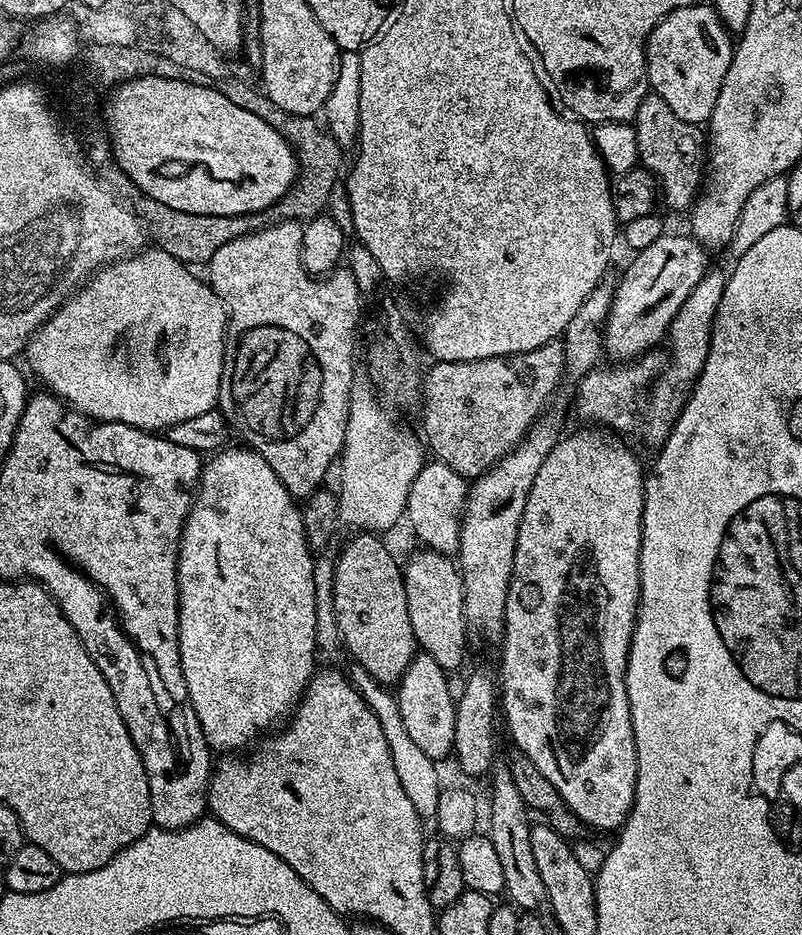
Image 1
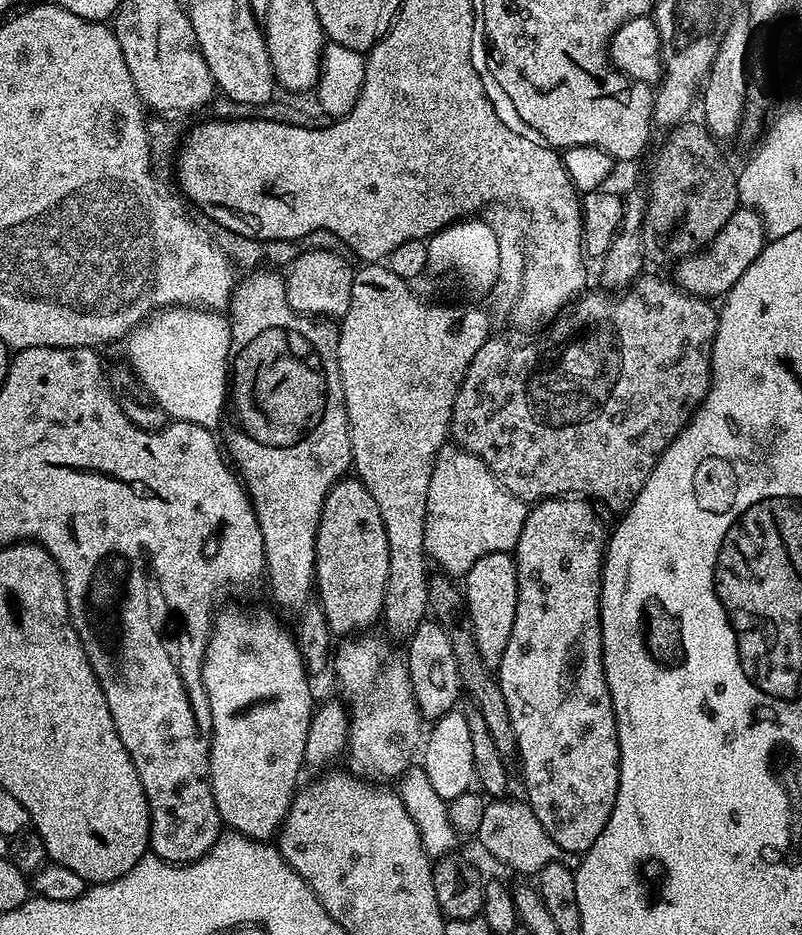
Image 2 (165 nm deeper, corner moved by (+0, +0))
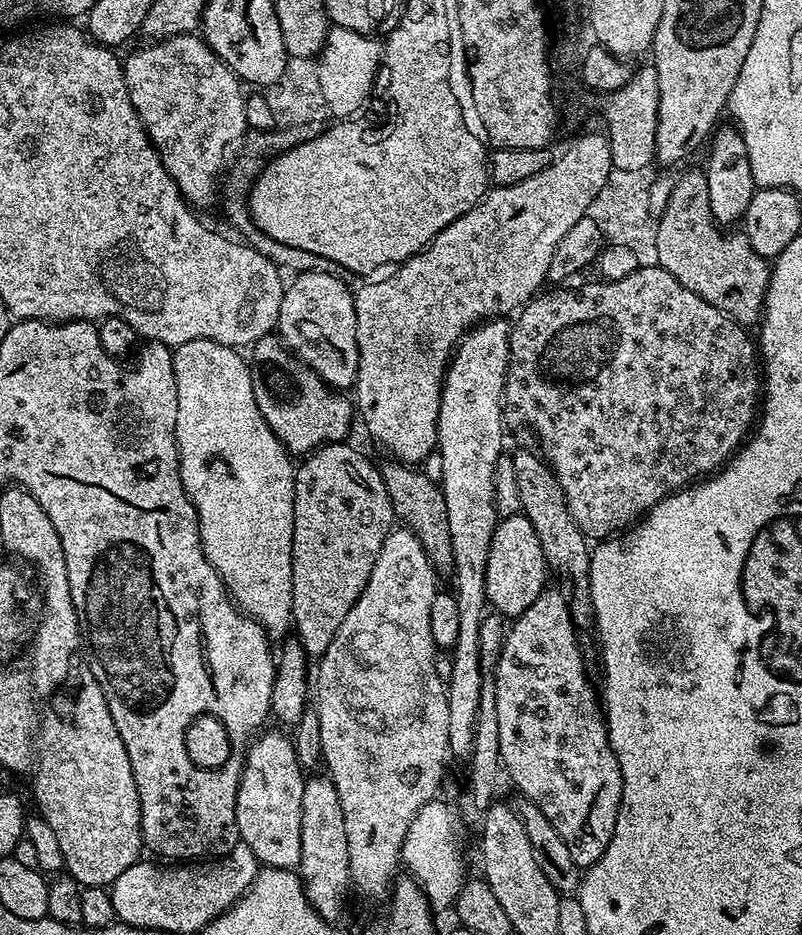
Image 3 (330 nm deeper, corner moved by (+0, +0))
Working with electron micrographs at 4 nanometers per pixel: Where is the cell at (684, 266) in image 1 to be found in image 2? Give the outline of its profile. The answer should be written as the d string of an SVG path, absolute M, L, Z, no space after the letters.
M737 206L734 214L730 214L730 222L726 222L726 226L713 238L705 251L685 256L675 265L674 283L677 288L690 293L691 296L723 298L732 289L734 282L738 282L738 278L746 274L758 254L762 254L765 243L764 223L760 215L753 208Z

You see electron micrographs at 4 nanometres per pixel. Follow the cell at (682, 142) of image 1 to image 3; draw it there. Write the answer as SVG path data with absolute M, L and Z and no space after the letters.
M703 171L684 172L671 185L657 230L657 248L657 265L682 282L686 290L698 294L739 324L752 326L761 319L772 277L769 261L750 246L743 231L722 230L717 224L710 210L710 194Z

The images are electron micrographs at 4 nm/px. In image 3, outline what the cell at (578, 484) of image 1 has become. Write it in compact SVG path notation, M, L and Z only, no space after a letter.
M545 590L522 615L515 617L515 619L511 621L510 627L507 629L504 644L501 646L500 661L497 664L496 708L498 712L500 763L503 771L506 773L506 776L508 772L509 778L516 783L516 788L520 791L519 795L523 797L523 799L532 802L534 806L542 810L542 814L549 819L550 825L554 826L559 837L562 838L562 842L564 842L567 849L570 850L570 855L578 868L580 870L586 870L594 862L598 862L598 858L602 858L606 846L610 846L610 838L614 834L614 822L618 818L624 783L622 782L620 763L608 741L608 725L602 711L601 701L598 699L597 689L595 692L595 690L588 685L588 672L584 669L584 656L580 653L580 640L576 635L578 635L578 629L576 623L572 621L569 597L565 595L565 593L563 596L560 592Z

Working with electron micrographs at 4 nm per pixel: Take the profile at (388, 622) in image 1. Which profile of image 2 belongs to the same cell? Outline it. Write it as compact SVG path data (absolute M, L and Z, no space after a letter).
M341 478L326 494L322 518L316 535L316 576L314 592L324 608L329 630L337 637L348 638L363 633L372 623L381 619L384 611L386 578L390 570L390 546L386 542L386 526L378 510L378 502L366 490L359 478Z

